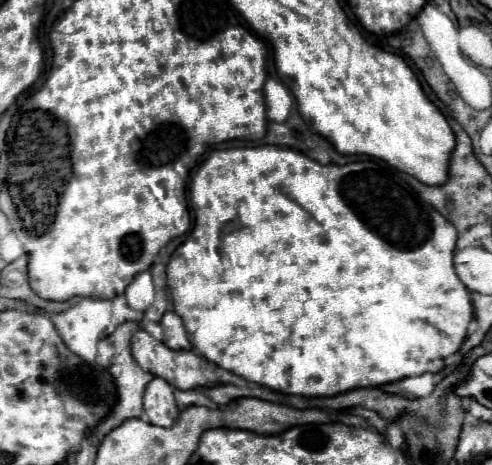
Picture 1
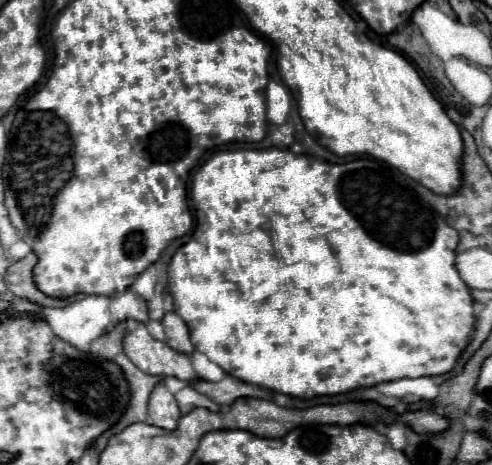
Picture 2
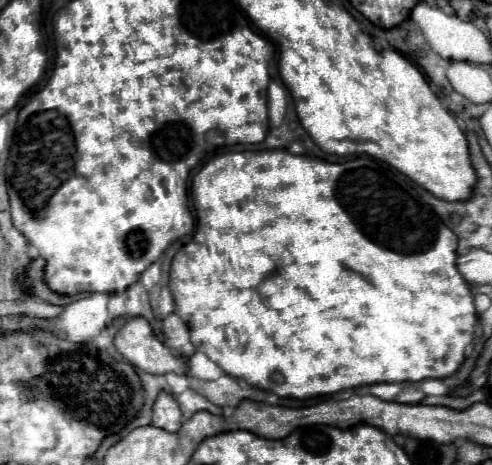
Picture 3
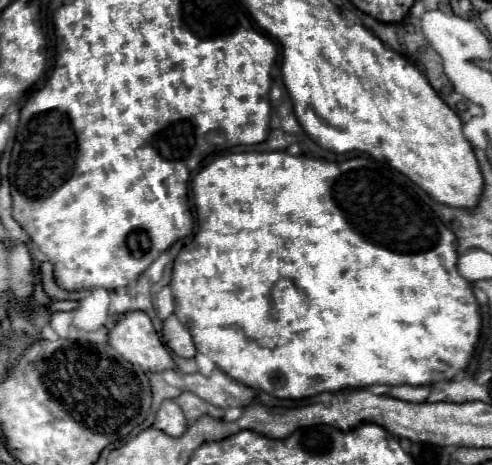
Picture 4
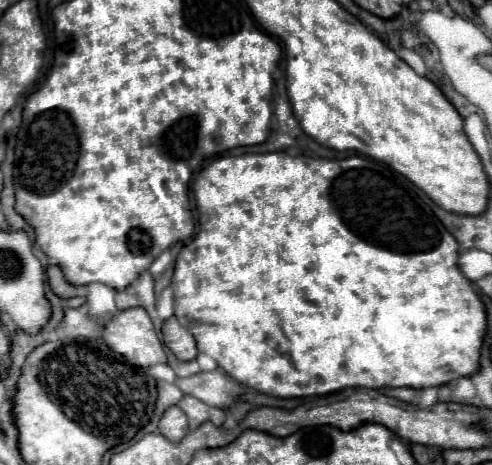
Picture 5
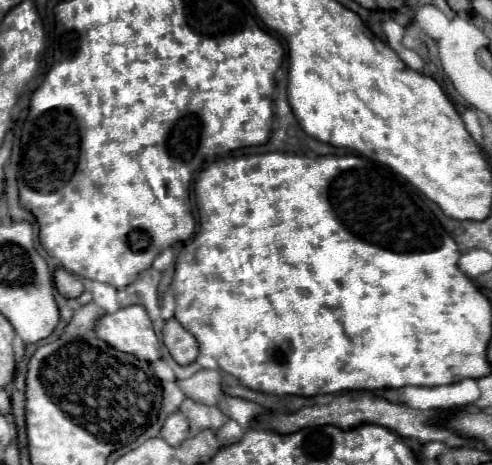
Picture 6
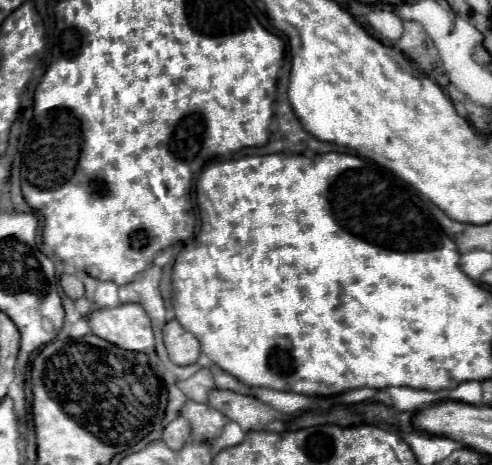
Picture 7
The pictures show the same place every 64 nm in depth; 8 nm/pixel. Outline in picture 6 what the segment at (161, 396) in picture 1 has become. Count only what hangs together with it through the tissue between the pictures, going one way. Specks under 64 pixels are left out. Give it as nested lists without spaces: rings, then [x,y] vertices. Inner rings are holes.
[[[174,412],[162,426],[160,436],[170,444],[170,446],[180,446],[190,434],[188,428],[188,418],[182,412]]]

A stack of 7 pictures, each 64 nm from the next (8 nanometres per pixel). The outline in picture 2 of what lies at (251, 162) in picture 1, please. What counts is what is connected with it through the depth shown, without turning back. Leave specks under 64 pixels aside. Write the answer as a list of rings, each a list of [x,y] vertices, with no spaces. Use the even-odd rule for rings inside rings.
[[[289,148],[238,149],[216,152],[192,178],[192,204],[196,210],[196,230],[192,240],[178,248],[168,266],[168,288],[174,298],[174,312],[186,322],[194,348],[206,354],[230,376],[248,384],[296,396],[334,396],[356,388],[370,388],[380,382],[400,378],[448,374],[458,362],[474,330],[474,310],[470,288],[460,278],[454,258],[458,236],[448,228],[418,194],[400,184],[400,174],[376,158],[358,158],[346,164],[320,162],[306,154],[292,154]]]

